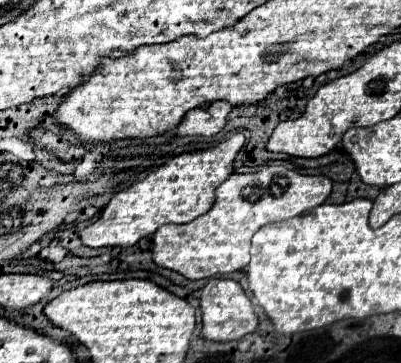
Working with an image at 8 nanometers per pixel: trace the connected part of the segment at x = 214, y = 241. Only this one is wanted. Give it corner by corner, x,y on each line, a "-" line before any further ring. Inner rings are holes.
280,165
264,167
256,173
232,173
218,189
216,189
216,203
212,209
194,221
186,225
162,225
154,233
154,263
166,269
172,269
186,279
206,279
216,273
232,273
240,271
244,265
250,263
250,239
254,233
268,225
268,223
278,223
290,217
296,217
300,213
310,211
312,207
318,207
326,201
326,197
332,191
332,181
324,175
300,175
296,171
290,171

